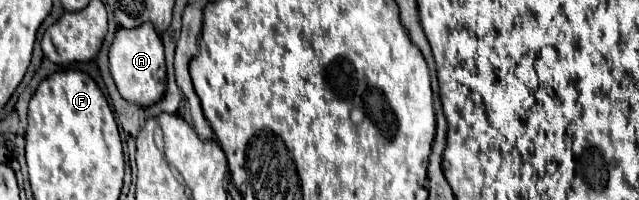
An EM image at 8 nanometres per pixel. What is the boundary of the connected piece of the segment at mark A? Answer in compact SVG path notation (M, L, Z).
M142 24L138 28L126 30L118 28L108 52L110 72L116 82L116 88L122 98L142 108L152 106L164 96L166 90L166 60L164 60L164 46L160 36L156 34L154 26Z

